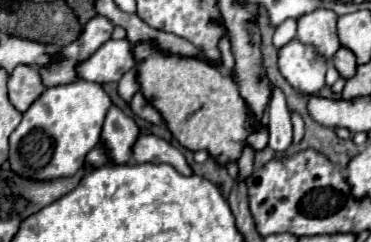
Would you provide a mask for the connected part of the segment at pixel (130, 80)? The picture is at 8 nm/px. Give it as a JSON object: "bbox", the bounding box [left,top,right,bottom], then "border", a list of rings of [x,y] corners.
{"bbox":[118,67,140,101],"border":[[[134,67],[134,69],[130,69],[130,71],[118,81],[118,93],[120,93],[120,97],[122,97],[124,101],[130,101],[132,95],[134,95],[138,89],[140,89],[140,85],[138,85],[138,71],[136,71],[136,67]]]}

